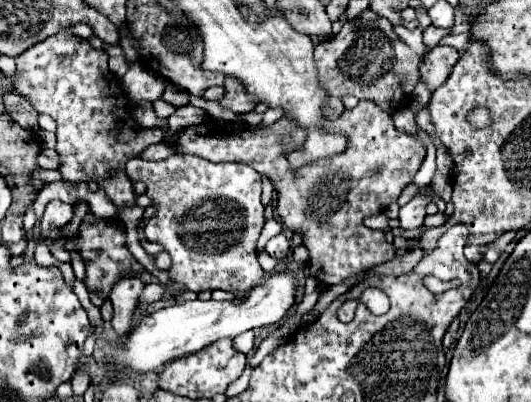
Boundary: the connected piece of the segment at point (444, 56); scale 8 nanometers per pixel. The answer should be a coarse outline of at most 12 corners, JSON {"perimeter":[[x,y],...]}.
{"perimeter":[[437,46],[423,58],[421,80],[435,92],[459,60],[451,46]]}

